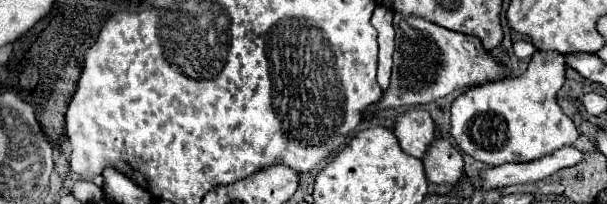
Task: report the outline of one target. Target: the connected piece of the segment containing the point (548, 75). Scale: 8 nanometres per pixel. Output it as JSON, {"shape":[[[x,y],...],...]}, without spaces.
{"shape":[[[538,51],[520,77],[506,77],[486,85],[474,85],[466,93],[462,93],[452,105],[452,135],[462,151],[490,167],[496,167],[504,163],[534,161],[550,155],[560,147],[572,145],[578,139],[578,129],[556,103],[556,93],[564,85],[564,65],[564,55],[554,51]]]}

